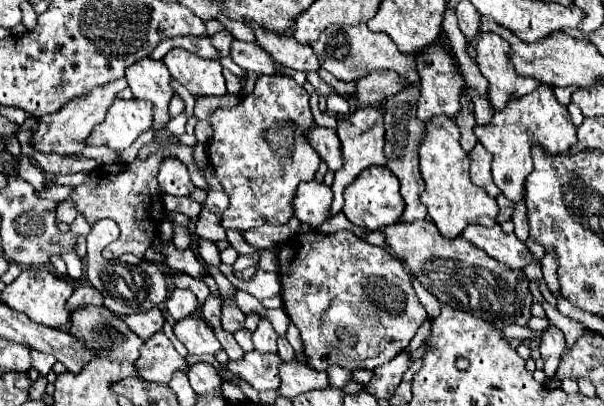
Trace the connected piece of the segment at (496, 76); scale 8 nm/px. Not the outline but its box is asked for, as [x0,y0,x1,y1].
[475,31,541,109]

